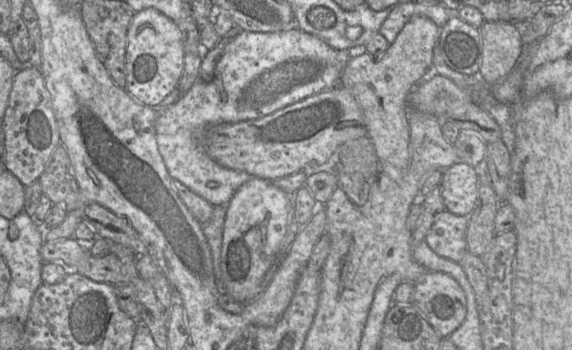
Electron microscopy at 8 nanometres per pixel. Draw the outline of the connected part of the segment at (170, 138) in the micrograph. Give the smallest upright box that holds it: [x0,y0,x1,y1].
[153,26,361,294]

